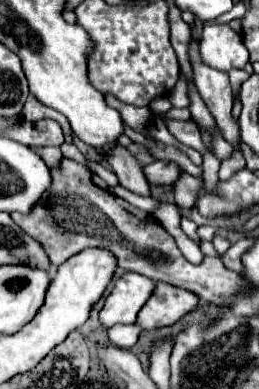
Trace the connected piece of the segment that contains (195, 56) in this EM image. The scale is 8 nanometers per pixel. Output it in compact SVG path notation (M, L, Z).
M193 41L191 49L191 65L195 73L195 85L199 95L203 97L207 109L217 121L217 127L227 143L233 145L233 149L239 149L241 145L241 129L237 119L231 115L231 105L233 105L233 95L231 95L231 85L229 77L223 71L211 69L201 63L199 57L199 45Z

